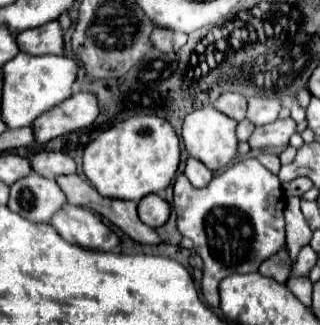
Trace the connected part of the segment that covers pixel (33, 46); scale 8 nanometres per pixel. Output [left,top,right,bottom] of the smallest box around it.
[16,20,64,54]

